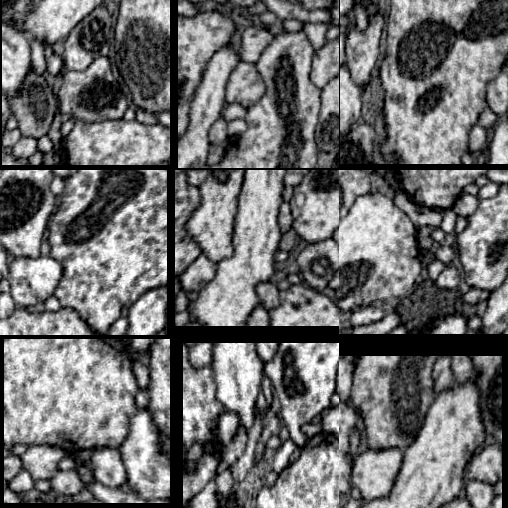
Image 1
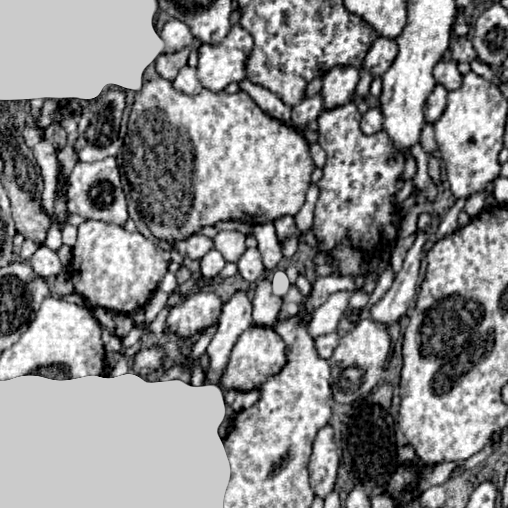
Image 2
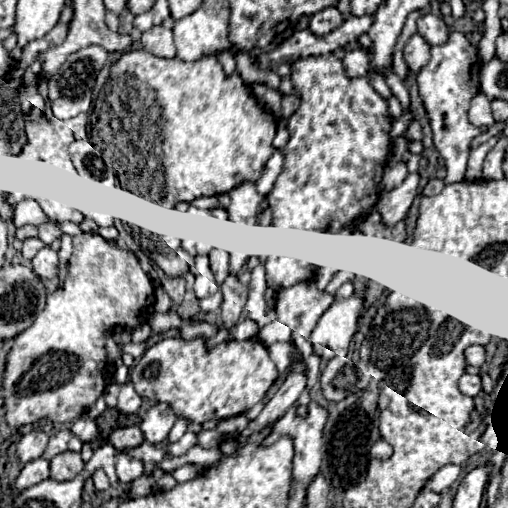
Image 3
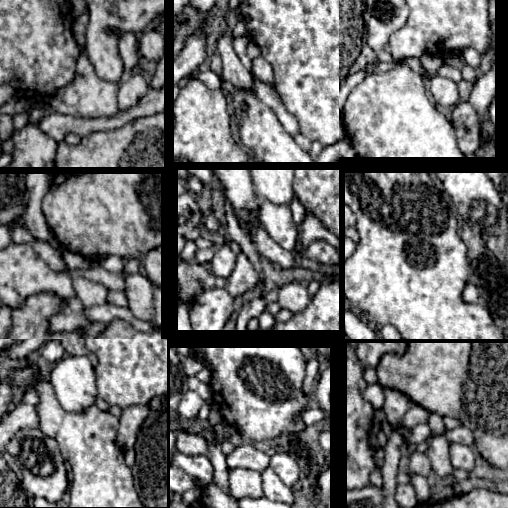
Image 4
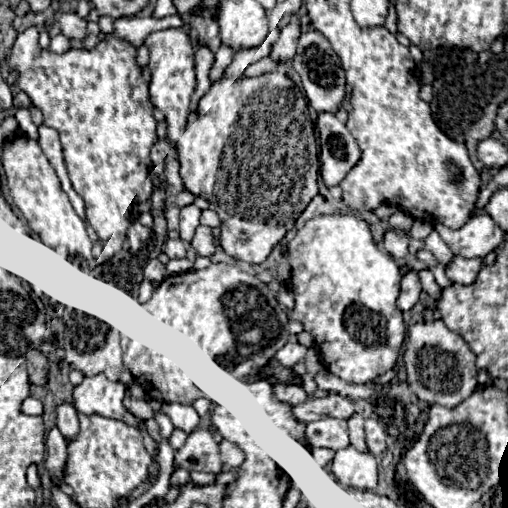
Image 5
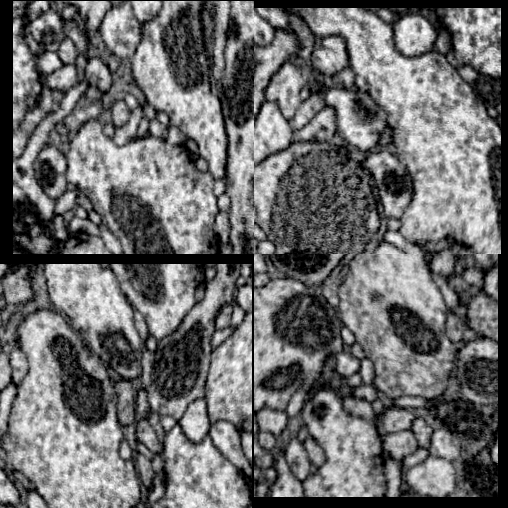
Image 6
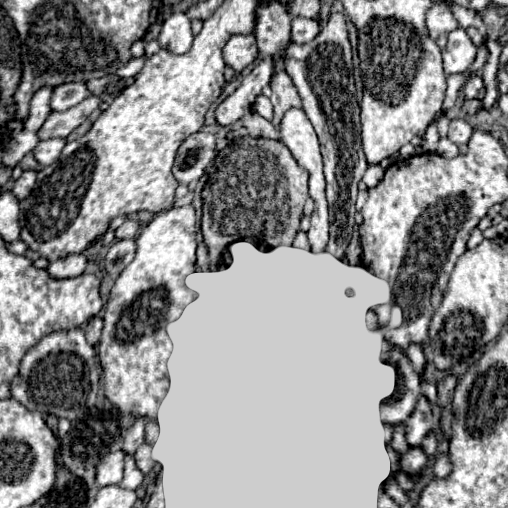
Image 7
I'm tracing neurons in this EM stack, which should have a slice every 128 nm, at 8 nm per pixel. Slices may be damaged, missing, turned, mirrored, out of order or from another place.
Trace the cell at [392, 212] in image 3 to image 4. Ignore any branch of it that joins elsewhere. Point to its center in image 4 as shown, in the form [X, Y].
[232, 71]

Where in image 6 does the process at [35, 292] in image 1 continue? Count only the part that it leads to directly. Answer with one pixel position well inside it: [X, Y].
[270, 132]

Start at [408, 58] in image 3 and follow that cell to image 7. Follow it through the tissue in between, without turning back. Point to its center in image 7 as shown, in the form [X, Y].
[475, 84]

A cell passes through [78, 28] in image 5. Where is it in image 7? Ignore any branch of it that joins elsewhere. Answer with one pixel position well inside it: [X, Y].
[459, 131]

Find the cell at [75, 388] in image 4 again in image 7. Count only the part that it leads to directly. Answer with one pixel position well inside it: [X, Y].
[177, 34]

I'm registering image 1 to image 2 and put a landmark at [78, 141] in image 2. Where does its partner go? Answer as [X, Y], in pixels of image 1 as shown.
[78, 35]

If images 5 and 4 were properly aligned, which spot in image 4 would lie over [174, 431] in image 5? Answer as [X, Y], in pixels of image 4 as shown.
[108, 289]

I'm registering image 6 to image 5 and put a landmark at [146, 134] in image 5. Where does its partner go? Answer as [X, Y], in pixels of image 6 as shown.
[205, 216]

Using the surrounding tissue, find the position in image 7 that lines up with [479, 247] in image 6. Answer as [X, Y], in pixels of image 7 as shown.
[88, 227]

